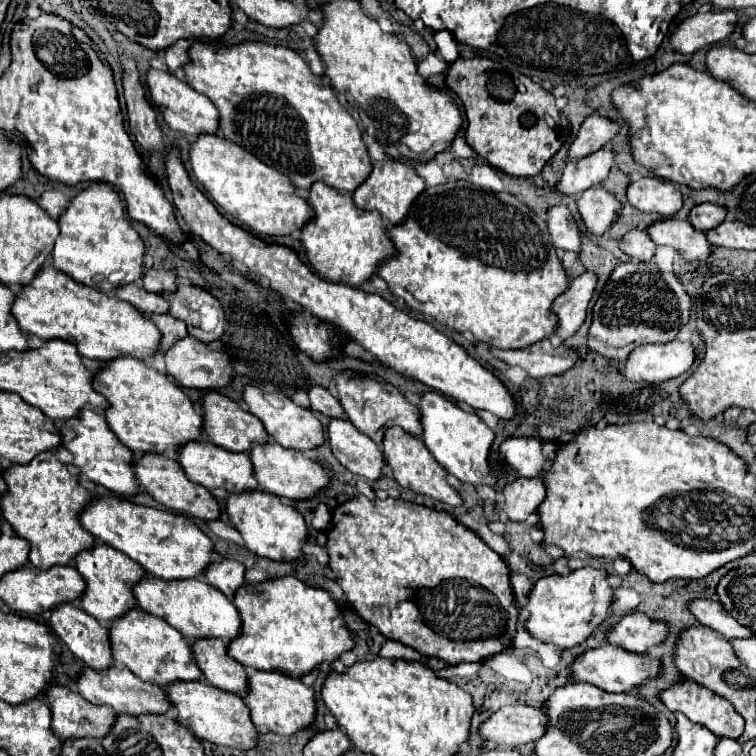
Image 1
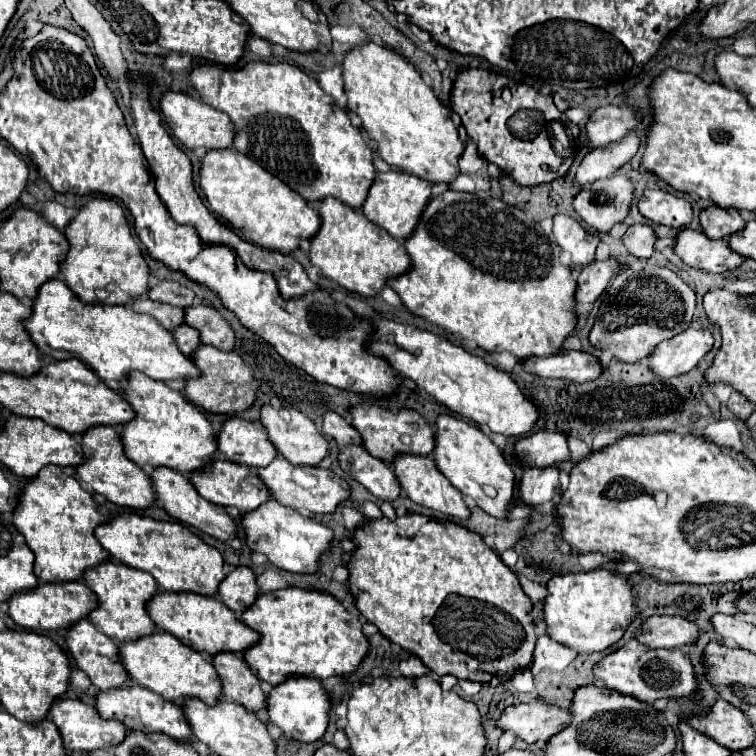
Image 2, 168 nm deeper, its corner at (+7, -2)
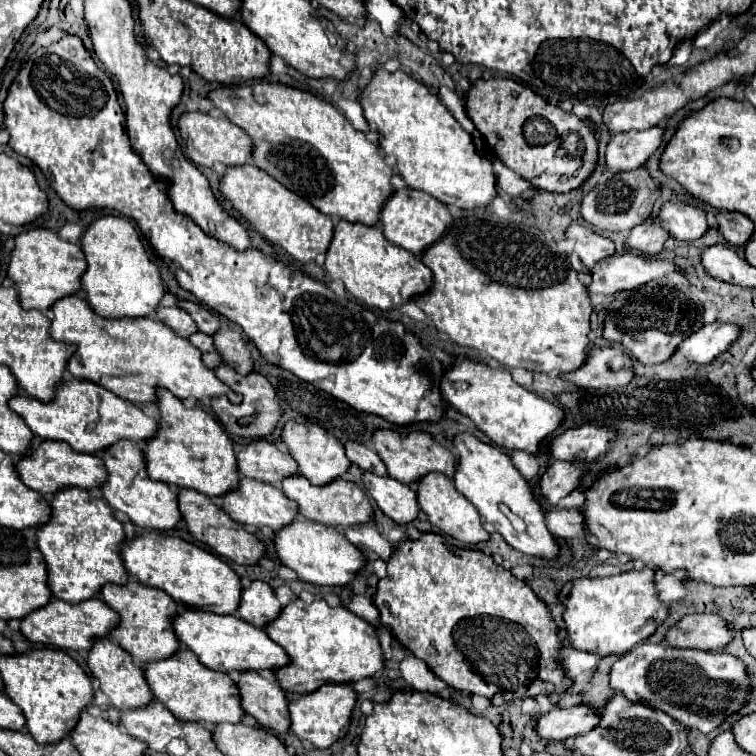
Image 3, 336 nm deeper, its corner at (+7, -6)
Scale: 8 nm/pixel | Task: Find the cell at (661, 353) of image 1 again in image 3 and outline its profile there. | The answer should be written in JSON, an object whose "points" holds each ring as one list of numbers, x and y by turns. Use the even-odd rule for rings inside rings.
{"points":[[716,320,712,324,704,324,698,332,682,342,680,352,688,362,708,364,738,340,738,332,740,328,734,322]]}

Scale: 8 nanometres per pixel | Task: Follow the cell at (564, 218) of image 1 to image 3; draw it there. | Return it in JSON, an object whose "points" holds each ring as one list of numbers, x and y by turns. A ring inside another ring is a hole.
{"points":[[572,224,566,230,566,238,574,244,574,252,580,256,586,268,592,268,596,262,614,254,614,242,602,234,592,232,586,226]]}

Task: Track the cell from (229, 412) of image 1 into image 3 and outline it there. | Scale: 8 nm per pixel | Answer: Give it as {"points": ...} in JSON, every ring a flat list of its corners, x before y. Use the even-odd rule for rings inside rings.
{"points":[[254,440,238,454,238,470,266,484,280,484,284,478,300,474,296,460,266,440]]}

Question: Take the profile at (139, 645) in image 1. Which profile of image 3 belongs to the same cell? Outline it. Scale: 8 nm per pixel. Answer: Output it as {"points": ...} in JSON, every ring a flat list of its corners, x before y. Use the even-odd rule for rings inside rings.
{"points":[[180,650,166,660,148,664,146,678,156,700,160,700,166,708,170,708,170,712,176,714,180,720,192,720,204,726,216,726,222,722,238,724,246,714,240,704,240,692,236,682,228,674,214,672,202,666,200,660,190,650]]}

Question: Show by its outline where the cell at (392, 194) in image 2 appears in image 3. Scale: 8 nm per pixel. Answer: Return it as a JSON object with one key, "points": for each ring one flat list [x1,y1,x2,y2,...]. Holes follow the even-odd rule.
{"points":[[404,188,404,190,396,190,390,196,386,206,382,208,380,222,384,228,384,236,392,244,418,256,428,246,436,244,436,240,440,240,440,236,444,236,444,232,448,232,448,228,454,224,454,218,448,212,448,208,444,204,440,204,438,200,434,200,432,196,428,196,424,192,416,192,412,188]]}

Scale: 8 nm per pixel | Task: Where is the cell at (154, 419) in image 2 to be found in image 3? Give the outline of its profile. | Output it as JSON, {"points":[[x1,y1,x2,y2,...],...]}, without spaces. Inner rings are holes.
{"points":[[160,388,158,394,160,408,160,430,154,438,146,442,146,466,148,476,158,482,174,484,178,488,192,488,210,498,224,496,228,490,238,488,238,468,236,454,230,436,216,422,214,416,202,408,186,408,176,396]]}

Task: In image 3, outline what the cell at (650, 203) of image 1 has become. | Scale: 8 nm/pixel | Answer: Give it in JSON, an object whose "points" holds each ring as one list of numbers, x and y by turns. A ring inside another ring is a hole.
{"points":[[666,202,660,210,660,224,676,240,696,240,708,230,706,212,684,202]]}

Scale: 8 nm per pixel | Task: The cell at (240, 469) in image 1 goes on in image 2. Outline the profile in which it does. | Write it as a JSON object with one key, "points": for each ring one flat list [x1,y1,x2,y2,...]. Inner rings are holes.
{"points":[[212,460,204,464,204,468,190,474,190,482,196,486,202,498,220,506,234,506,240,512,250,512,268,500,268,488,256,474,256,468,248,468,244,464,228,462,228,460]]}

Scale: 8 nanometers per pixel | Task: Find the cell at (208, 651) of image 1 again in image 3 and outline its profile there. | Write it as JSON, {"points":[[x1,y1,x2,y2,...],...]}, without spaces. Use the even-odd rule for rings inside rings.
{"points":[[240,672,236,682,246,714,254,716,258,724,276,734,290,732,288,698,278,682,268,680,258,672]]}

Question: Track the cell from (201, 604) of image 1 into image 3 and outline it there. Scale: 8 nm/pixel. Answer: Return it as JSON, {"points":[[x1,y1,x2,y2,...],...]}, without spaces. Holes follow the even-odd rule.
{"points":[[184,610,182,614,176,616,174,620,174,630,178,640,192,650,198,660,218,672,248,672,248,670,278,670,290,664,290,656,270,640,270,636,262,630,256,628,238,616,218,616,206,610]]}

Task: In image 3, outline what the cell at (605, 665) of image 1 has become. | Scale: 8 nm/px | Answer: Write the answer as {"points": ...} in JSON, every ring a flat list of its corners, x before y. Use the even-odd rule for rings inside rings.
{"points":[[638,644,618,658,610,672,610,684,628,700,662,710,680,724,686,724,686,728,696,728,704,734,740,712,752,690,748,668,736,656,722,650,684,650,664,644]]}

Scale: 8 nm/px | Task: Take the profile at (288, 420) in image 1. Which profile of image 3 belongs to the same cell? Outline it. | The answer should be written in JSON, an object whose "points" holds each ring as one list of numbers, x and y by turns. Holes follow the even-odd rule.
{"points":[[286,422,284,430,282,430,282,442,286,442,286,446,290,448,292,458,300,464,300,472,304,478,308,478,312,484,316,486,324,486,336,478,340,478,342,474,348,472,350,468,350,460,346,458,344,452,344,444,336,440,334,434,326,432,324,428,320,428,318,424,298,424,298,422]]}

